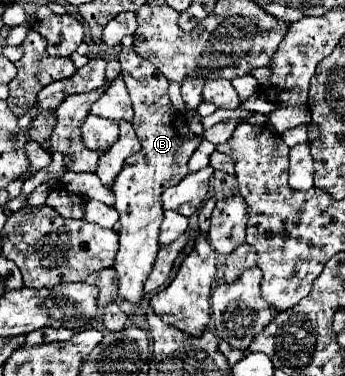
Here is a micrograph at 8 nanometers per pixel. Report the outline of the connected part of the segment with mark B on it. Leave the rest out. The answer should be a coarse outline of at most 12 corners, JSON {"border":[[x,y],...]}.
{"border":[[134,49],[122,77],[142,149],[112,193],[118,295],[142,303],[158,253],[160,195],[198,145],[166,77]]}

